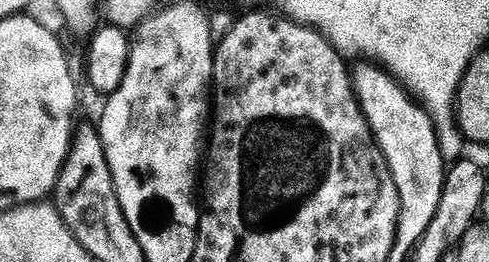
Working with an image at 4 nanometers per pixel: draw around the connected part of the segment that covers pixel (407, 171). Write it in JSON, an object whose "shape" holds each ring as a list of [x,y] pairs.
{"shape":[[[362,62],[359,63],[359,65],[359,68],[357,69],[355,67],[352,72],[352,85],[358,98],[358,105],[361,108],[363,115],[366,116],[367,124],[370,127],[371,134],[374,136],[374,141],[378,143],[378,149],[384,154],[386,165],[392,174],[392,182],[396,182],[396,190],[400,194],[400,218],[398,219],[398,229],[396,230],[396,241],[404,242],[404,240],[413,240],[413,242],[419,242],[424,238],[425,232],[432,223],[432,218],[436,215],[437,207],[440,206],[442,187],[445,184],[448,169],[446,164],[442,165],[442,148],[438,145],[437,134],[434,133],[436,124],[430,119],[429,114],[422,109],[422,105],[419,104],[418,101],[415,100],[414,97],[411,96],[410,93],[407,92],[389,72],[383,70],[379,65],[373,62]]]}

